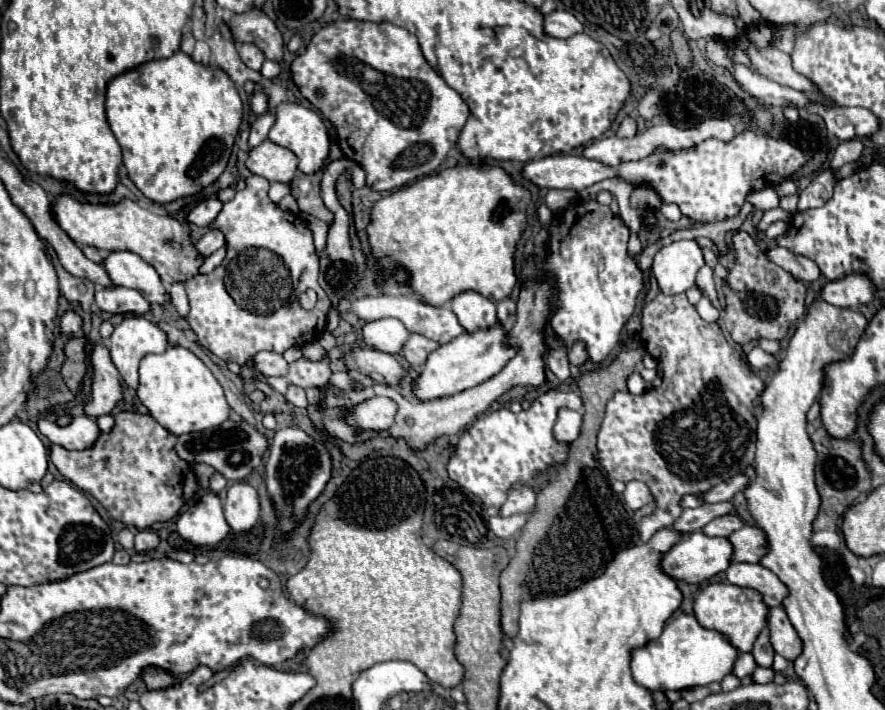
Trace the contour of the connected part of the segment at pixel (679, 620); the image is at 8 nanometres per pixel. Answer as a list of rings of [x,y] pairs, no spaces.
[[[679,614],[665,624],[657,642],[651,640],[631,652],[631,672],[633,680],[651,692],[685,690],[693,686],[707,686],[709,682],[721,682],[723,676],[731,674],[735,658],[737,650],[733,650],[733,646],[725,642],[721,634],[703,628],[695,616]]]

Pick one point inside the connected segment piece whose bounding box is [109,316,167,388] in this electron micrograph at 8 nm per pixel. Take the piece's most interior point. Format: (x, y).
(135, 337)

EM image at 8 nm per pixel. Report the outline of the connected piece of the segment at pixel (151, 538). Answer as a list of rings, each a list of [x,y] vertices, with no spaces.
[[[141,530],[135,534],[135,550],[137,552],[155,550],[157,546],[159,546],[159,536],[153,530]]]

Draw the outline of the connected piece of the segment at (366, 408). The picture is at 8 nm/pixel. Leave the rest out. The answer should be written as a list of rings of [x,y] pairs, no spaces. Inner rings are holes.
[[[369,398],[345,414],[345,422],[357,432],[387,432],[395,422],[397,404],[391,398]]]

